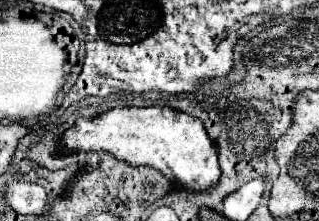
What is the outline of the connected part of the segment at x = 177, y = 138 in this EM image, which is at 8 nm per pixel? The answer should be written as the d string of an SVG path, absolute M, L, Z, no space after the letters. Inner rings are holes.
M125 106L107 110L93 120L79 118L75 126L61 136L61 142L71 150L105 150L131 166L151 166L187 192L205 192L217 186L221 178L219 154L203 124L185 112L167 106Z

